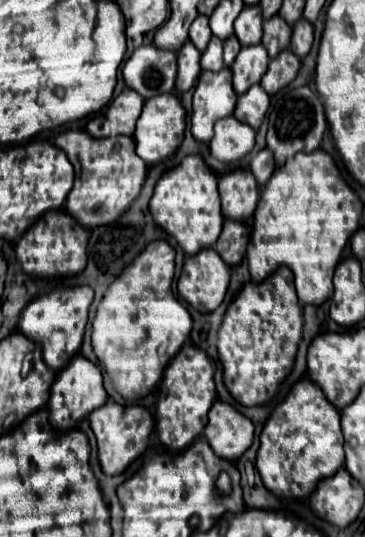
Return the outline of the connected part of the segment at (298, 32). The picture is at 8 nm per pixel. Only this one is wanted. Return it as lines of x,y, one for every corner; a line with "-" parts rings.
300,18
294,24
292,30
292,42
290,42
290,50
294,50
294,54
298,54
298,58
304,58
310,52
314,34
312,34
312,24
306,22
304,18

